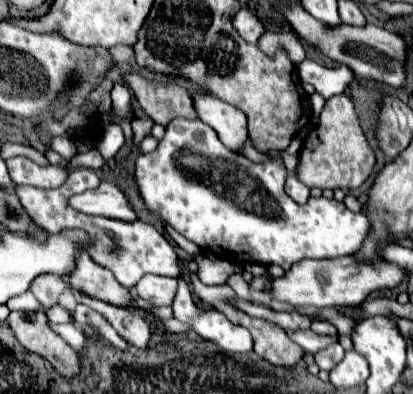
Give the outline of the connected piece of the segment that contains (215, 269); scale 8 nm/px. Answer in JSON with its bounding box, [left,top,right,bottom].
[195,255,243,285]

